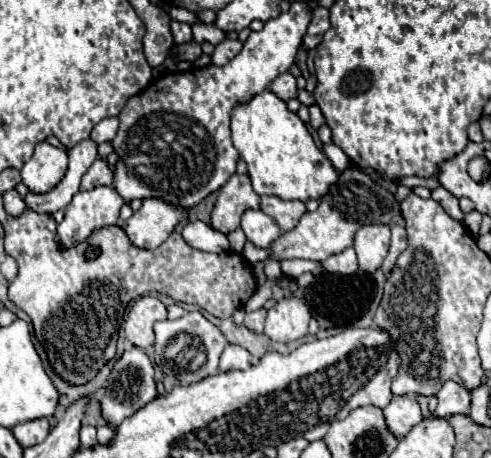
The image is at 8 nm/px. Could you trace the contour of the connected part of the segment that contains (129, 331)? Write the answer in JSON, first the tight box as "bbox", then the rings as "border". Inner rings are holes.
{"bbox":[125,298,167,348],"border":[[[139,298],[133,306],[131,312],[125,320],[125,334],[127,340],[139,348],[153,346],[155,334],[153,334],[153,324],[157,320],[167,318],[167,308],[159,298]]]}

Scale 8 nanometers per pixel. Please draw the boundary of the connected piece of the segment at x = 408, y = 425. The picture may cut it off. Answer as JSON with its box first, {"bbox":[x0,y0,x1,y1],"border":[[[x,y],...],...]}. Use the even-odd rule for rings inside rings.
{"bbox":[383,396,423,438],"border":[[[395,396],[389,406],[383,408],[383,414],[389,430],[397,438],[403,438],[423,418],[421,408],[413,396]]]}

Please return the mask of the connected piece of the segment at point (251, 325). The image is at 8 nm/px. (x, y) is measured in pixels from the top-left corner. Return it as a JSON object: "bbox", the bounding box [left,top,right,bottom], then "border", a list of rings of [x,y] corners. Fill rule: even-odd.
{"bbox":[245,308,267,334],"border":[[[265,308],[255,310],[255,312],[249,312],[249,314],[245,316],[245,326],[247,326],[249,330],[261,334],[261,332],[263,332],[263,324],[265,324],[265,314],[267,314]]]}

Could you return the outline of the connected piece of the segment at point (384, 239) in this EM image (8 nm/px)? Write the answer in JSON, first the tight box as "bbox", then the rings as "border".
{"bbox":[355,224,391,272],"border":[[[365,224],[355,234],[355,252],[363,272],[375,272],[387,256],[391,230],[387,224]]]}

